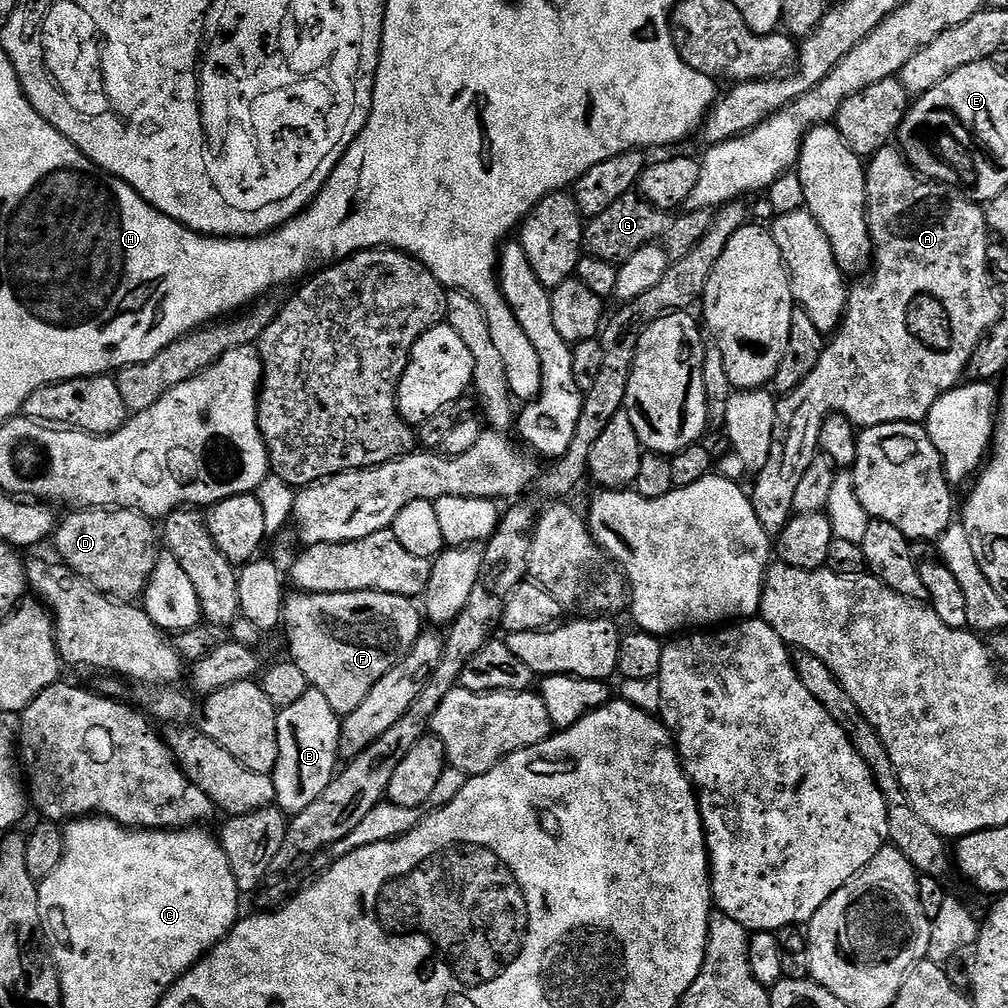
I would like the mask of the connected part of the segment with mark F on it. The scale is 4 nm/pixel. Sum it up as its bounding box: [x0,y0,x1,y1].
[282,590,422,716]

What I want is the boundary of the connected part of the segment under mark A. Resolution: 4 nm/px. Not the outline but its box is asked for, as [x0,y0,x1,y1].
[750,146,1006,538]

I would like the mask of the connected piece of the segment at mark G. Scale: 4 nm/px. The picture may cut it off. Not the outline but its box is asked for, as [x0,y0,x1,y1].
[584,191,713,265]

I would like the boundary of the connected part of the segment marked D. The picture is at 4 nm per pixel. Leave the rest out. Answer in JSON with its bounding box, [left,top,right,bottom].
[54,508,162,602]

